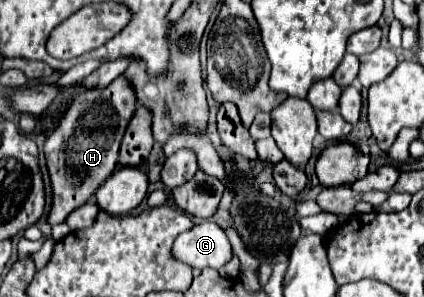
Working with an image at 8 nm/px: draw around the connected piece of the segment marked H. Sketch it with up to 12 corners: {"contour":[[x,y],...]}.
{"contour":[[124,77],[80,93],[44,143],[48,225],[118,163],[136,97]]}

